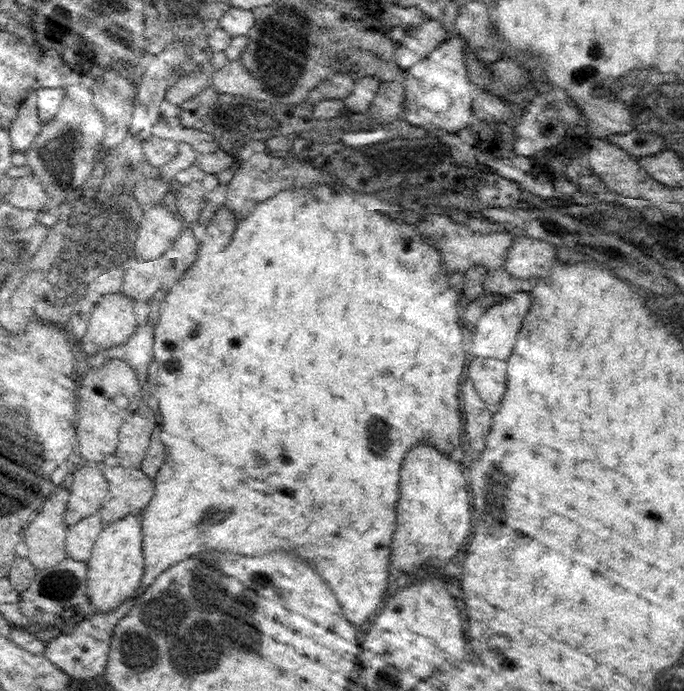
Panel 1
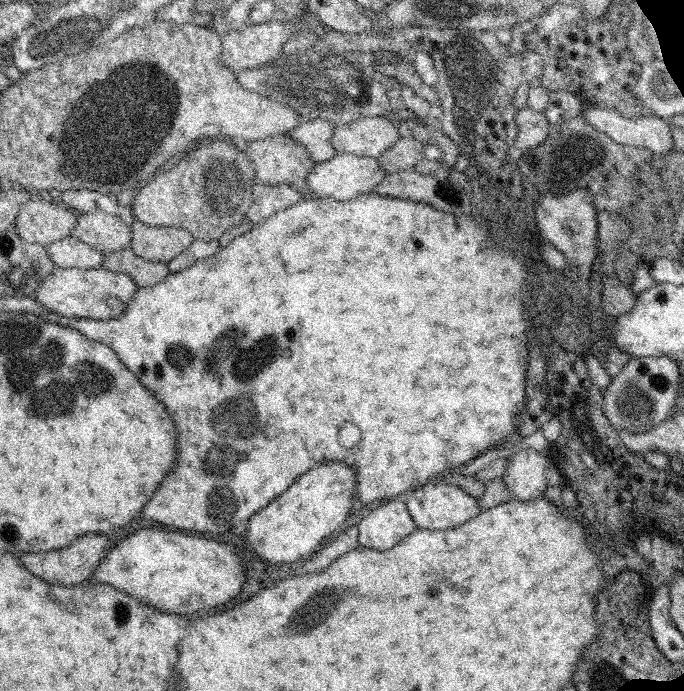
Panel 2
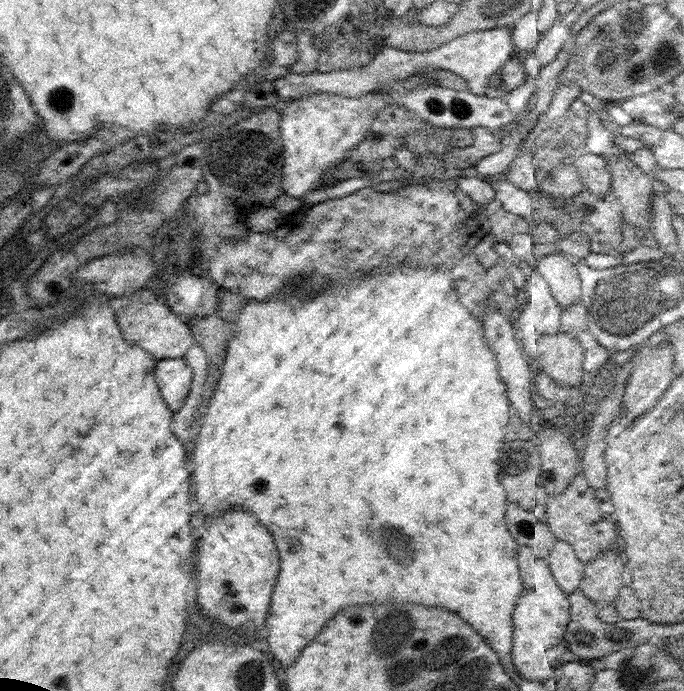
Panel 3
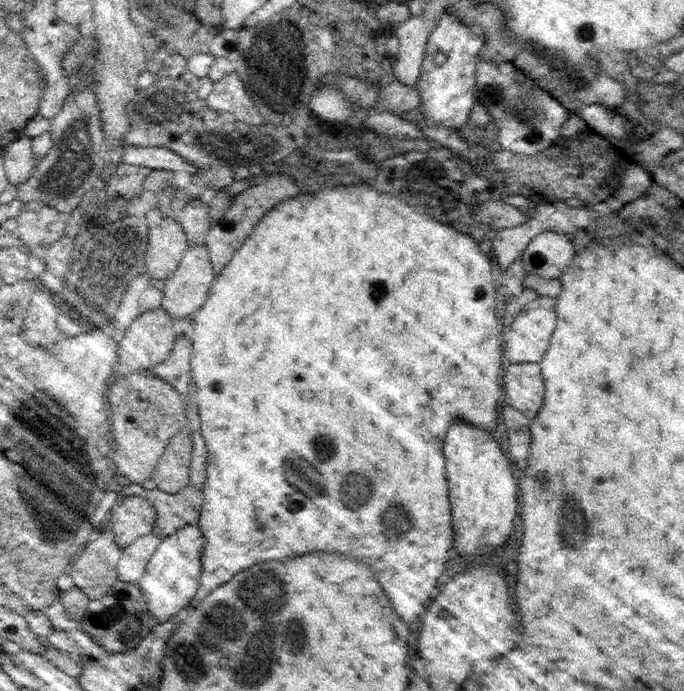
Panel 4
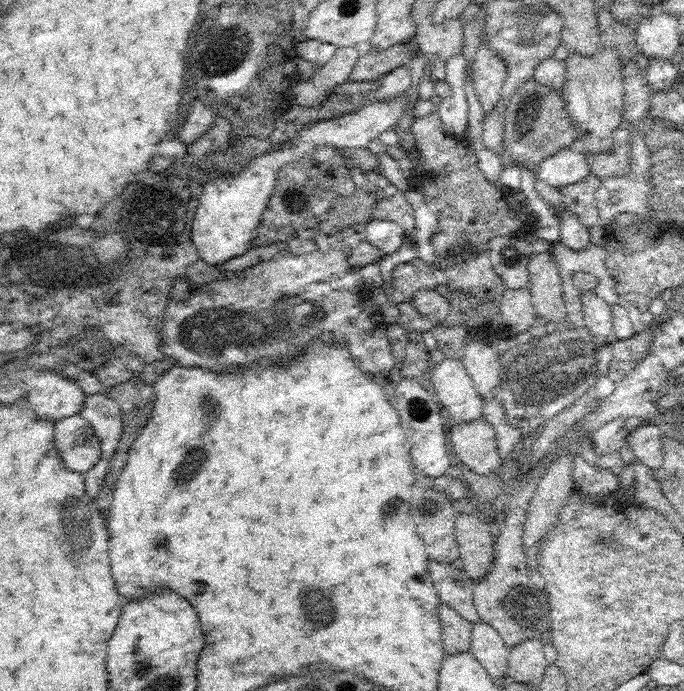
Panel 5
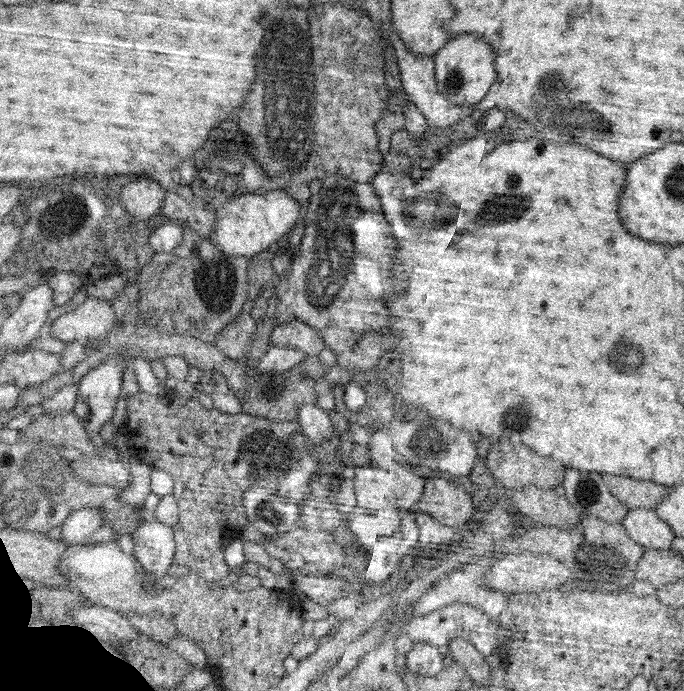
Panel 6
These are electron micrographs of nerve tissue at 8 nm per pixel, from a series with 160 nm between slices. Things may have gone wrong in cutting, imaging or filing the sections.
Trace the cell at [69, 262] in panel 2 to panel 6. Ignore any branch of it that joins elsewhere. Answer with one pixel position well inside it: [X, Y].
[643, 526]

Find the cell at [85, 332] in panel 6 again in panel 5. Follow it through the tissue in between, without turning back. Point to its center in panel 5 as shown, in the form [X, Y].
[316, 93]

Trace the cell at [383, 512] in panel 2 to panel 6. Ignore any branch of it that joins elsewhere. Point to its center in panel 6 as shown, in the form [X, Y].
[464, 69]

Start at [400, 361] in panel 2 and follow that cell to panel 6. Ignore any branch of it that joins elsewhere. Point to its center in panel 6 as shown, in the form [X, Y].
[517, 305]

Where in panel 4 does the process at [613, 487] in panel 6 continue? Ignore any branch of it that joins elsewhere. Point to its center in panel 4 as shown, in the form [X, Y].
[171, 512]

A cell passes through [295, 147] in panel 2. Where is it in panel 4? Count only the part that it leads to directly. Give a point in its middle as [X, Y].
[147, 341]

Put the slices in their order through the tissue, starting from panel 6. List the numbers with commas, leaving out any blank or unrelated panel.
6, 5, 3, 1, 4, 2

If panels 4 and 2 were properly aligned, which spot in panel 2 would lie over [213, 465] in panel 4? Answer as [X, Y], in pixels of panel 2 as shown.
[177, 283]

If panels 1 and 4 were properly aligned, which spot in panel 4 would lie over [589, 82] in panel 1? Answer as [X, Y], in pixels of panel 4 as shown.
[587, 92]

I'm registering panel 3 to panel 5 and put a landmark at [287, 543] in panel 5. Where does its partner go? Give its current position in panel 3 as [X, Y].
[368, 493]

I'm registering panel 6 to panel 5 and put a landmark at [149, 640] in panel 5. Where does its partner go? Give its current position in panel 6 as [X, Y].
[645, 188]

